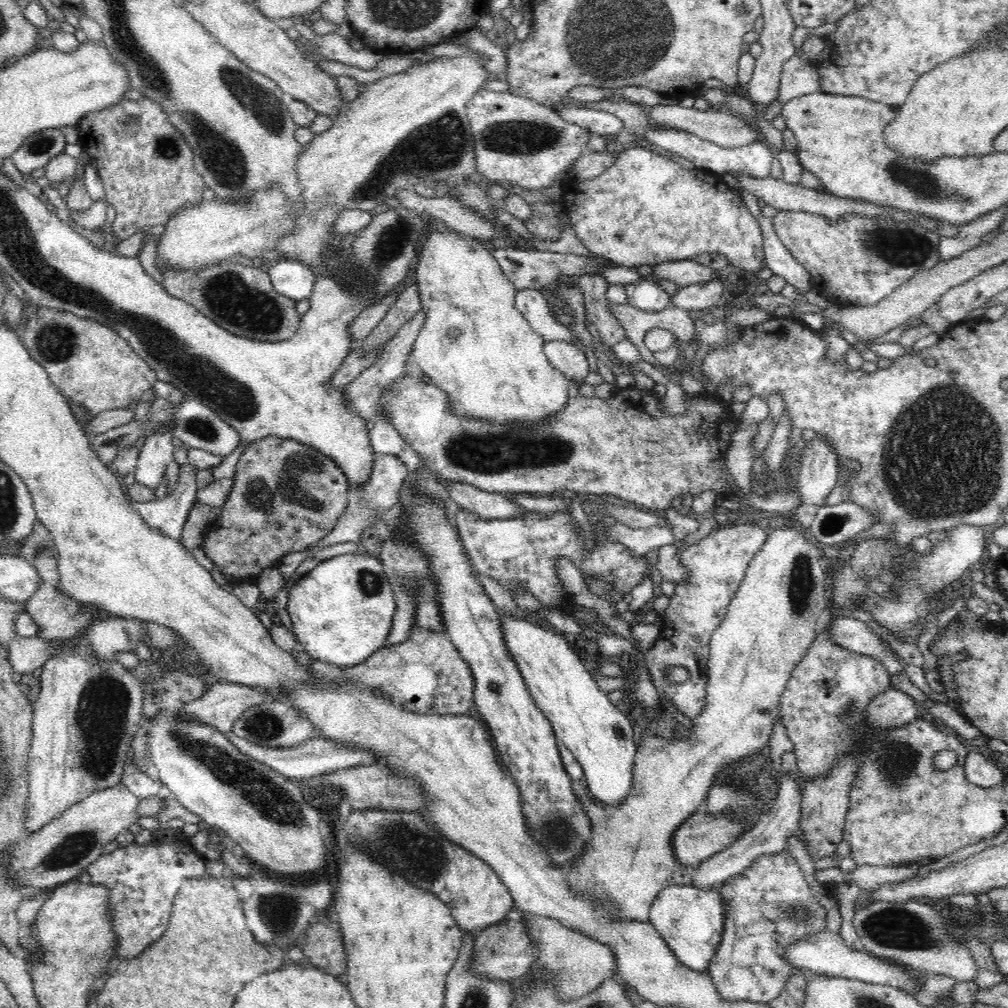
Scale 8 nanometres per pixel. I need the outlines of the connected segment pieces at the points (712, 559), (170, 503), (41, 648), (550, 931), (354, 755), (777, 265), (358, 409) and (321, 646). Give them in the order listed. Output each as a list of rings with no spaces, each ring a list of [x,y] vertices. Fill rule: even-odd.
[[[744,523],[733,525],[729,528],[716,529],[707,537],[695,545],[686,546],[686,549],[679,557],[684,568],[689,572],[689,578],[675,584],[675,592],[669,598],[668,606],[661,614],[661,631],[656,638],[654,644],[647,650],[645,654],[645,664],[649,670],[651,682],[655,686],[659,700],[670,700],[680,712],[687,717],[694,718],[700,716],[700,712],[704,710],[706,704],[706,684],[708,684],[708,658],[709,658],[709,642],[714,632],[720,626],[720,622],[726,616],[728,604],[736,596],[741,580],[748,570],[748,564],[754,560],[756,552],[764,546],[765,540],[769,535],[768,525],[758,525],[757,523]],[[670,665],[683,666],[689,672],[689,678],[681,684],[672,684],[665,679],[663,670]]]
[[[189,462],[180,468],[180,476],[178,476],[178,487],[171,496],[166,496],[163,500],[150,502],[131,502],[132,509],[138,516],[156,532],[169,536],[170,538],[180,539],[182,528],[189,516],[190,508],[193,508],[198,494],[198,484],[196,484],[195,474],[198,472]]]
[[[38,635],[28,638],[17,637],[8,646],[8,661],[14,672],[22,675],[44,666],[46,660],[50,660],[54,654],[56,647]]]
[[[526,913],[522,919],[528,927],[530,940],[538,945],[538,958],[528,974],[529,983],[525,984],[525,987],[516,989],[516,996],[523,997],[536,983],[551,980],[556,985],[558,997],[571,1001],[596,990],[604,980],[618,976],[615,956],[609,944],[602,944],[599,940],[576,932],[547,916]]]
[[[228,734],[230,740],[238,750],[250,755],[252,759],[258,760],[262,764],[270,767],[272,770],[280,774],[284,774],[286,778],[296,780],[296,778],[310,778],[310,776],[321,776],[326,772],[336,772],[336,770],[344,770],[346,768],[354,768],[356,766],[372,765],[378,763],[376,755],[364,749],[354,749],[350,745],[342,745],[332,739],[324,739],[324,737],[314,736],[308,738],[304,744],[290,748],[270,748],[264,747],[249,740],[240,738],[234,734]]]
[[[739,188],[735,190],[760,225],[765,250],[764,265],[772,270],[773,274],[784,277],[786,282],[792,284],[802,295],[806,294],[811,288],[809,272],[789,253],[778,238],[772,227],[772,217],[766,217],[762,213],[756,196],[744,193]]]
[[[420,310],[418,314],[414,314],[413,318],[410,318],[410,320],[398,330],[398,334],[396,334],[394,338],[391,338],[387,342],[387,345],[383,348],[384,352],[382,352],[380,360],[378,360],[372,368],[364,370],[364,372],[358,375],[358,378],[346,388],[346,396],[344,396],[344,399],[346,399],[345,406],[353,410],[354,413],[364,419],[364,421],[372,420],[374,414],[377,412],[377,406],[380,404],[382,394],[388,390],[388,386],[392,386],[392,383],[396,382],[396,380],[405,374],[407,363],[411,362],[409,357],[412,353],[414,340],[416,340],[420,330],[422,330],[424,323],[425,314],[423,310]]]
[[[367,551],[339,555],[321,561],[288,588],[287,611],[292,620],[295,640],[312,659],[342,668],[362,664],[368,656],[383,648],[390,635],[396,612],[395,594],[390,583],[380,558],[370,556]]]

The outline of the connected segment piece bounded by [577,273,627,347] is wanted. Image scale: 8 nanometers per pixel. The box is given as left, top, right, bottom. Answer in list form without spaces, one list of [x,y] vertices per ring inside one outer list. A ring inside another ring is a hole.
[[[584,273],[577,276],[579,288],[584,294],[587,320],[600,332],[598,342],[616,346],[620,340],[627,338],[625,328],[610,311],[607,299],[607,282],[602,275]]]

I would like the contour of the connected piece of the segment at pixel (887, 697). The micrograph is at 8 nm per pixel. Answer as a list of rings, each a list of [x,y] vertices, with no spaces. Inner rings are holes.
[[[890,688],[868,704],[866,725],[872,729],[896,728],[916,720],[918,701],[900,689]]]

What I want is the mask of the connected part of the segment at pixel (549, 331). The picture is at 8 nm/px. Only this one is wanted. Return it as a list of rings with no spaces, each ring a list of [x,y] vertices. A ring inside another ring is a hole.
[[[535,288],[518,290],[514,302],[516,308],[528,319],[531,327],[541,334],[544,340],[564,340],[574,342],[576,345],[580,343],[572,328],[556,320],[545,291]]]

